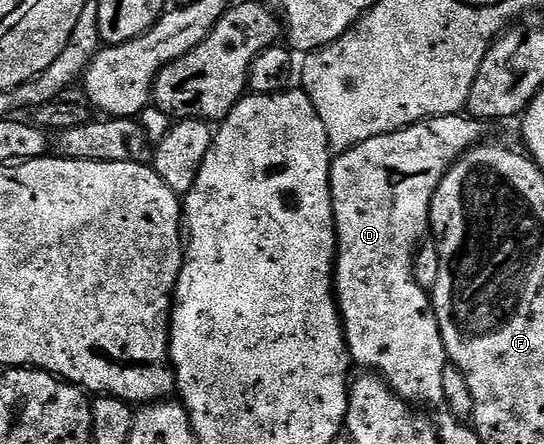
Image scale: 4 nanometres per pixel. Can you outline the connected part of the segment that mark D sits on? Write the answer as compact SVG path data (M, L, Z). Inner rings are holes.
M467 114L433 116L396 132L363 140L356 148L338 153L331 162L331 201L337 241L335 299L343 318L347 355L363 367L360 369L383 379L404 400L420 405L443 404L441 374L445 374L449 361L428 289L415 281L415 251L419 239L428 235L431 200L443 175L464 152L484 139L483 128L480 121Z

